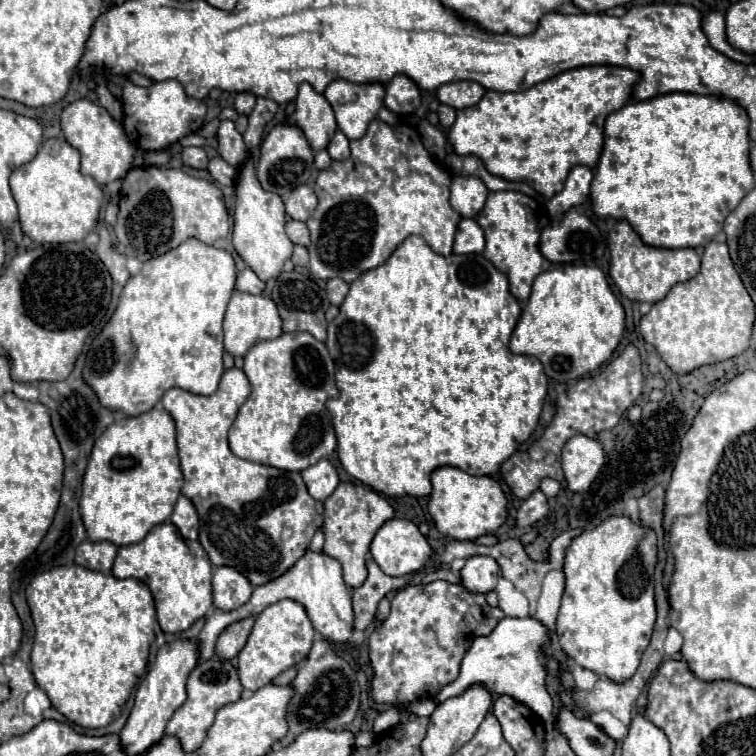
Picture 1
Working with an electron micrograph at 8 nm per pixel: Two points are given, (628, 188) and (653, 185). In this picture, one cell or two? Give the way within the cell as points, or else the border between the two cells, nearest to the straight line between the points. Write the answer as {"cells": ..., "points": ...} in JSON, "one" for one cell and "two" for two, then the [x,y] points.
{"cells":"one","points":[[637,199]]}

